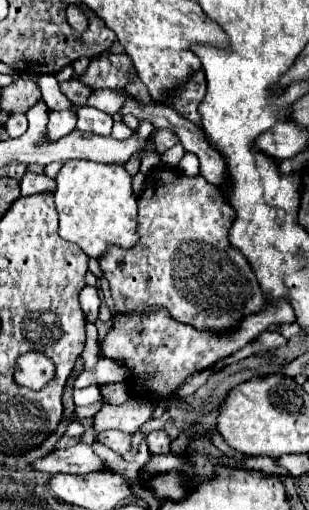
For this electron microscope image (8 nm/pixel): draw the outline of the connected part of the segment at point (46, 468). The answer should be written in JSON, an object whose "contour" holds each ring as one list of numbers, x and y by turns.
{"contour":[[75,444,65,450,55,450,53,454,37,460,35,470,47,472,47,474,89,474,105,470,107,462,99,458,91,446,87,444]]}

